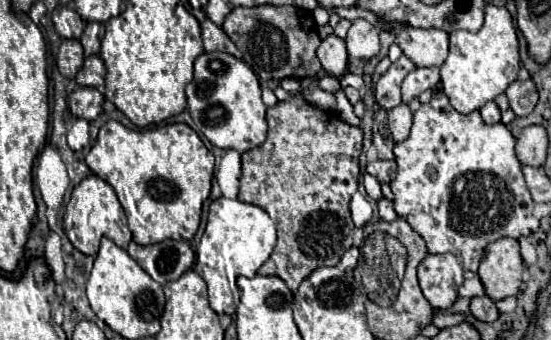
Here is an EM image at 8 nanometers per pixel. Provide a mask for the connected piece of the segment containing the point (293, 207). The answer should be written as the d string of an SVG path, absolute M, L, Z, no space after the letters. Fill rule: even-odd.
M301 92L291 94L287 100L277 102L273 108L267 108L267 124L269 124L267 140L265 140L261 146L257 146L257 148L253 148L253 150L249 150L249 152L245 152L245 154L241 156L241 168L243 168L243 172L241 172L239 200L263 208L263 210L275 220L275 224L277 224L277 246L275 246L271 258L259 268L259 274L265 274L265 276L279 276L281 280L285 280L285 284L287 284L287 286L291 288L291 292L295 294L297 288L299 288L299 284L301 284L313 270L317 270L317 268L321 268L321 266L337 266L339 260L341 260L341 256L353 246L353 232L355 232L355 226L353 226L353 222L351 222L349 200L351 200L351 196L353 196L353 194L357 192L357 188L359 188L359 156L361 156L361 152L363 152L363 130L357 128L357 126L345 124L345 122L337 116L337 112L325 112L325 110L317 108L315 104L307 102Z

